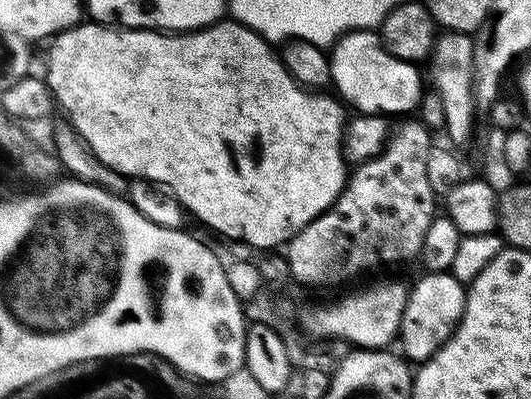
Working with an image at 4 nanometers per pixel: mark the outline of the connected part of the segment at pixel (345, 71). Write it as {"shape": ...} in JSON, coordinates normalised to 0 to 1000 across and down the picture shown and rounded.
{"shape":[[[665,73],[629,105],[620,125],[625,213],[635,241],[661,276],[674,283],[772,288],[795,258],[798,193],[787,185],[789,165],[778,153],[755,153],[719,115],[719,95],[695,73]]]}

